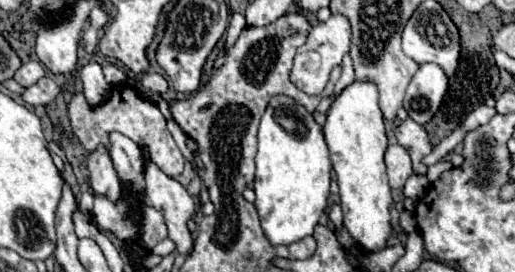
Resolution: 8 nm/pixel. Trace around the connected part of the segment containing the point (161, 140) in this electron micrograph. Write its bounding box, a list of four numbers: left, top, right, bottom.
[68,85,186,177]

